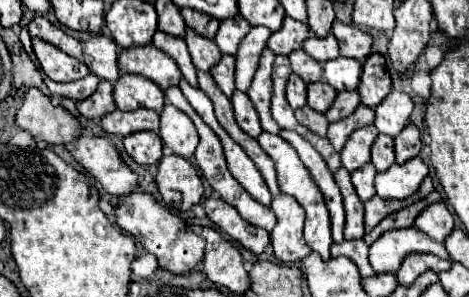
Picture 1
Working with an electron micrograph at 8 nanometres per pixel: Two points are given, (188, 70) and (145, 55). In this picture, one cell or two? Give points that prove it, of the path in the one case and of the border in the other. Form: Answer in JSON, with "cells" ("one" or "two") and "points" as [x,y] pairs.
{"cells":"two","points":[[152,43],[159,50],[167,54],[167,56],[175,60],[182,74],[182,79]]}

